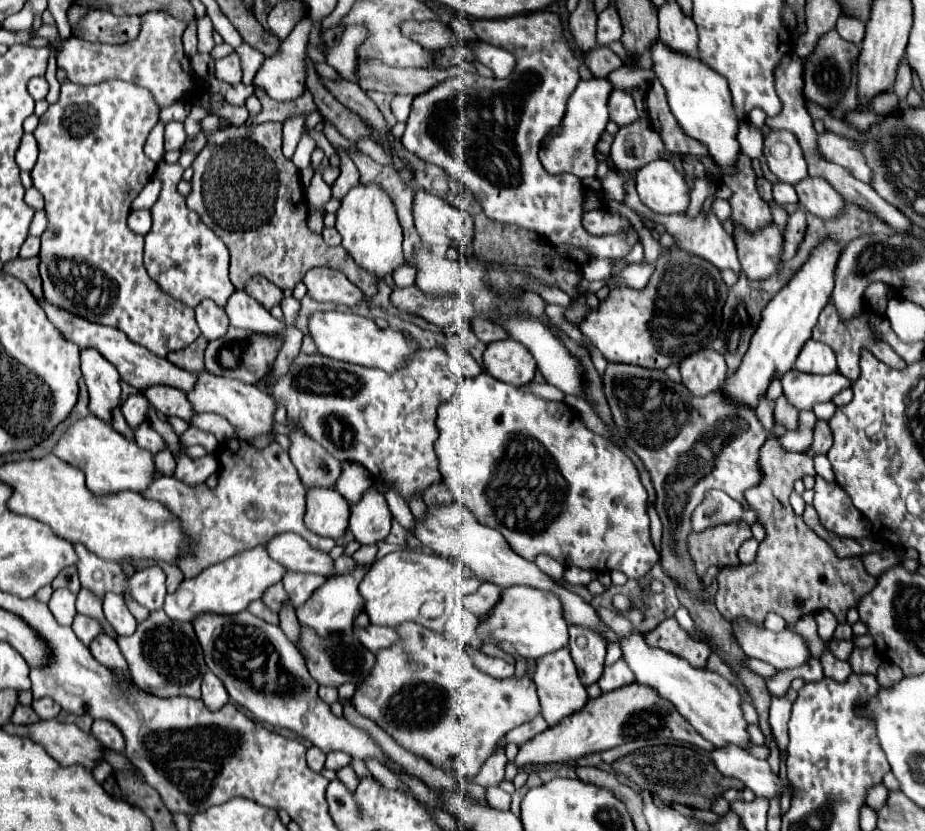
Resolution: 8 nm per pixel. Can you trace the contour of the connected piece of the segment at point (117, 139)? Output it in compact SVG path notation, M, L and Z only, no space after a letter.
M66 81L62 85L60 101L48 107L34 131L40 155L30 175L34 187L44 197L44 211L48 217L48 227L42 233L42 247L38 253L46 299L54 307L92 323L116 327L132 343L144 345L154 355L166 357L168 351L178 351L196 341L200 329L194 319L194 309L160 291L158 283L148 277L142 263L144 237L128 229L126 223L132 201L156 171L156 163L144 155L142 147L152 127L158 123L158 113L160 107L152 95L132 83L104 81L94 87L78 87Z

